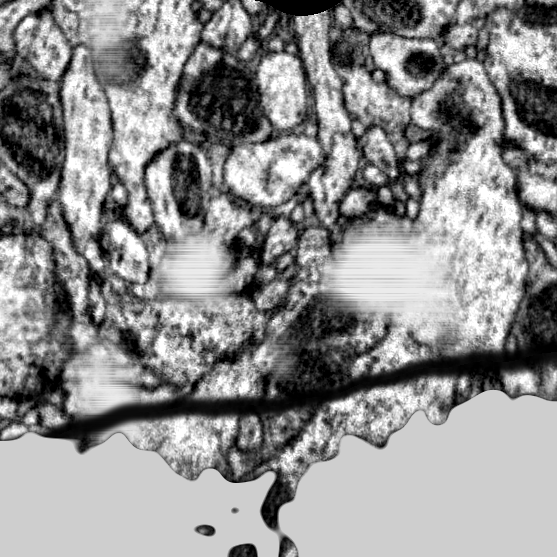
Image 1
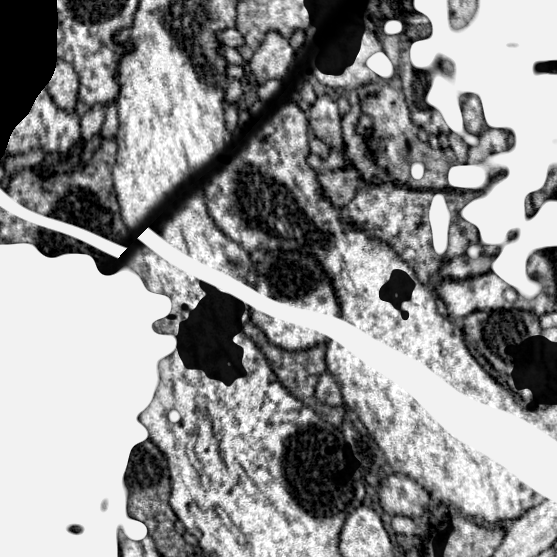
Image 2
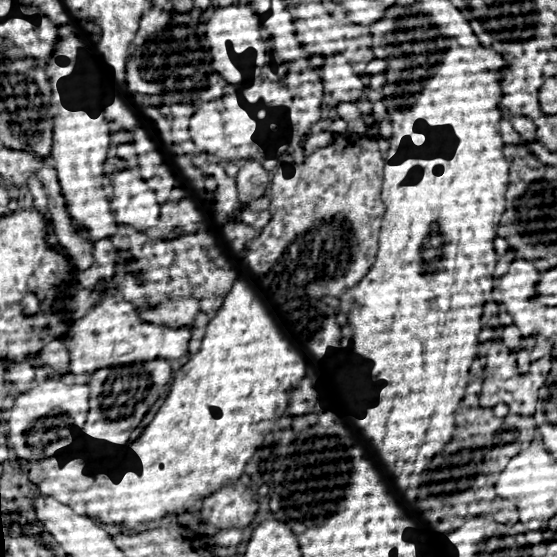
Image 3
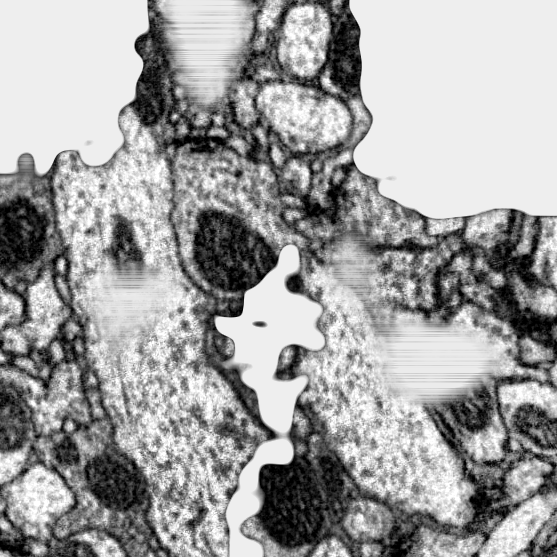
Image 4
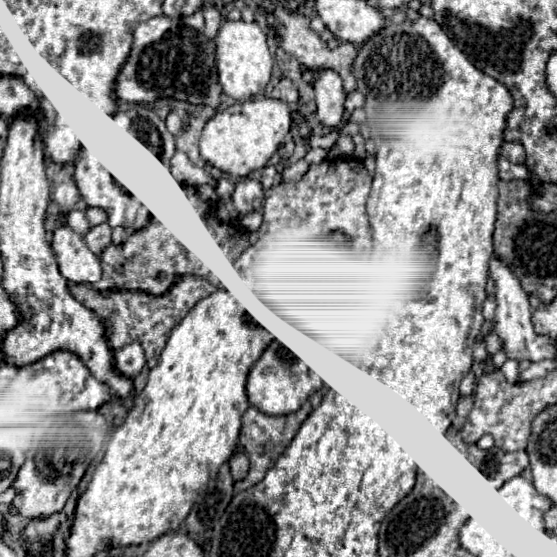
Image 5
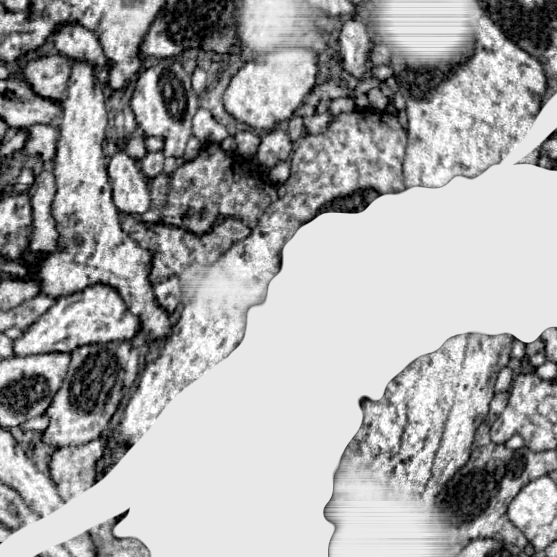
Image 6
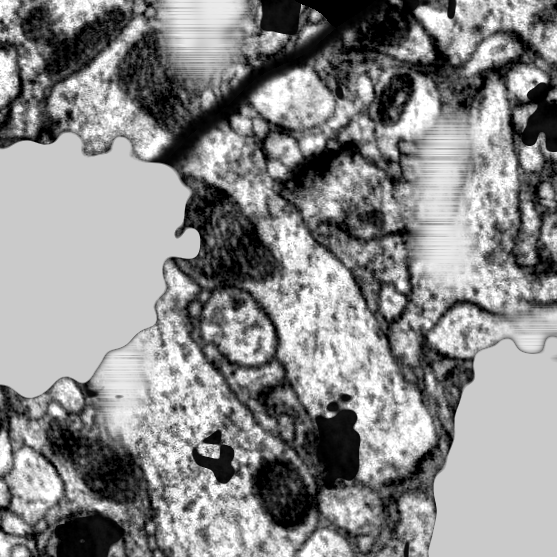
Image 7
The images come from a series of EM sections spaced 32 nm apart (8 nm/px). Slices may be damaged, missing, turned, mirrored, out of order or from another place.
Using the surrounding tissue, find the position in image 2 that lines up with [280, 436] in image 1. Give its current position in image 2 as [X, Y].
[299, 389]

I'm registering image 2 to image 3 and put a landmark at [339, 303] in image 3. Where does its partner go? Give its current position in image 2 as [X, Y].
[249, 260]

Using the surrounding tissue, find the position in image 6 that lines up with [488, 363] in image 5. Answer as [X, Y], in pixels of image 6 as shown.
[523, 365]

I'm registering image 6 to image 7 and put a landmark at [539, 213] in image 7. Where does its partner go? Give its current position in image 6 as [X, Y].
[31, 197]

